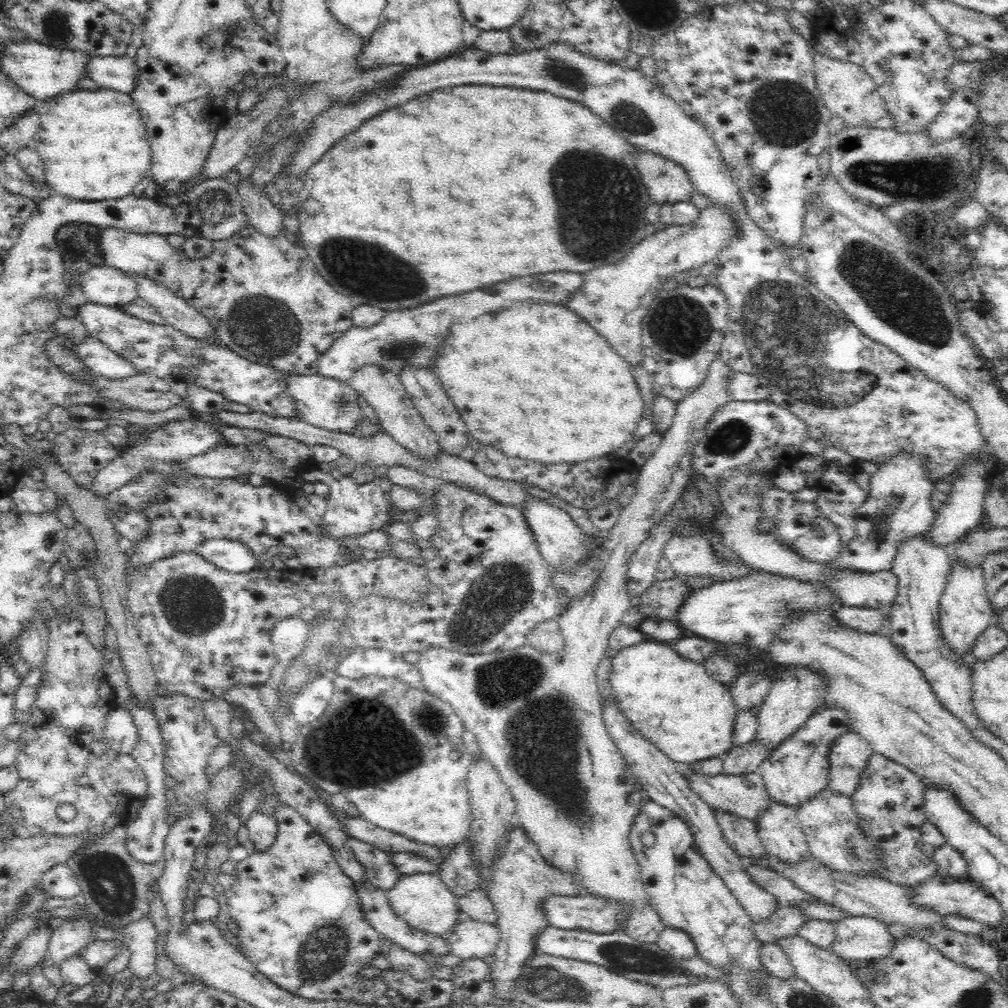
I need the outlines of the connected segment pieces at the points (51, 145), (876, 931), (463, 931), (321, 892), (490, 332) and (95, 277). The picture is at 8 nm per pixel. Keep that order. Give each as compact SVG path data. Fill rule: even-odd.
M80 90L76 92L68 92L54 98L50 98L40 103L40 106L34 110L40 117L40 128L34 138L32 147L41 156L46 168L46 184L51 187L53 194L66 196L69 199L81 201L101 201L101 200L116 200L124 198L133 194L134 188L139 182L151 172L151 148L149 140L147 139L147 132L145 131L145 124L141 119L141 114L138 112L137 107L134 105L133 99L130 95L115 92L112 90L98 90L88 92L88 90Z
M844 916L834 923L830 951L846 962L885 960L894 948L886 924L869 916Z
M472 918L460 919L446 936L448 953L462 960L483 959L496 950L500 931L496 924Z
M284 805L275 812L275 819L278 825L278 834L275 843L266 852L253 852L251 855L236 864L236 881L229 889L221 890L228 902L231 918L233 918L240 927L235 934L234 943L239 947L241 953L248 957L248 960L258 969L266 978L269 978L274 984L278 985L286 992L296 994L312 1002L324 1002L332 1000L353 1001L357 1004L373 1005L377 998L384 997L388 990L387 986L378 979L377 969L381 962L382 936L376 932L376 929L370 926L370 923L364 919L360 911L360 903L354 883L346 876L340 867L330 845L324 842L324 839L318 835L316 830L306 823L304 817L296 812L294 807Z
M528 300L502 312L496 320L482 314L468 324L454 324L431 366L471 438L512 458L557 464L604 456L618 450L630 438L644 412L632 368L584 318L561 304L536 304Z
M94 265L81 276L81 290L87 302L123 308L138 297L136 281L129 274L108 265Z

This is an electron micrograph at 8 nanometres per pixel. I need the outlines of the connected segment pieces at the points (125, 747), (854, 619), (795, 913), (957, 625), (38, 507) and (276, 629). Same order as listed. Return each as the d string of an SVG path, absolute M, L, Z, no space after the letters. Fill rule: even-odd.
M112 708L106 719L103 737L114 752L130 754L138 742L138 729L132 715L123 708Z
M841 606L833 609L834 619L848 629L874 634L886 622L886 613L881 609Z
M782 904L766 920L752 922L752 935L761 943L776 942L796 935L798 926L806 920L806 915L800 909Z
M956 546L948 548L950 570L944 593L940 596L939 623L941 631L948 643L948 647L962 655L970 653L974 647L974 640L984 632L986 626L993 624L991 604L987 598L986 580L984 570L980 564L968 566L962 559L958 559L955 552Z
M24 473L16 480L8 496L19 512L36 515L56 512L60 502L55 492L42 481L33 480L29 473Z
M298 615L276 622L270 630L270 642L277 660L288 664L297 658L304 651L308 630L309 623Z

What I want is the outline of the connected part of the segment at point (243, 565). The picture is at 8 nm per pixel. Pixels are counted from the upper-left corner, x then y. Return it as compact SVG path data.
M227 539L205 541L196 546L194 553L228 573L246 573L258 565L255 555L244 544Z

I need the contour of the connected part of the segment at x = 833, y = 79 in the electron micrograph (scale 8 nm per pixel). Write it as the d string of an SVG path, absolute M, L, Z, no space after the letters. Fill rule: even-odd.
M811 48L814 82L824 105L832 114L841 118L846 127L867 127L869 122L885 118L885 103L877 92L874 79L862 65L830 59Z

